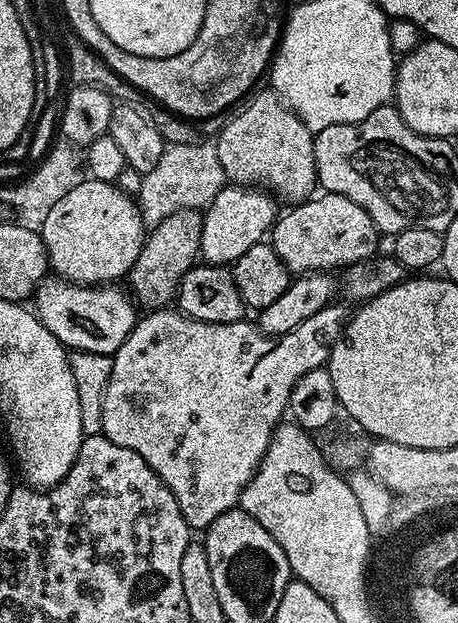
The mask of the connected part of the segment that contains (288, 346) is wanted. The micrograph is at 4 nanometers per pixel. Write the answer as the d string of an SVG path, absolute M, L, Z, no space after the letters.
M331 303L324 306L312 319L304 319L300 327L293 329L291 333L285 333L279 337L271 337L269 333L262 332L253 320L243 319L232 323L208 323L207 321L197 321L187 317L185 313L174 307L165 309L155 309L139 316L134 324L134 329L124 339L124 343L113 353L112 375L108 379L108 387L104 391L104 423L102 424L101 436L108 438L112 443L120 447L128 447L128 451L136 451L156 475L176 495L176 503L180 507L180 515L190 524L191 530L205 531L210 524L220 515L224 515L228 510L235 508L242 500L242 492L247 483L252 479L252 475L258 469L258 464L264 459L264 455L270 446L275 431L279 425L283 424L290 407L290 396L296 387L296 383L308 371L323 368L330 360L332 347L343 336L348 324L348 309L345 304Z

